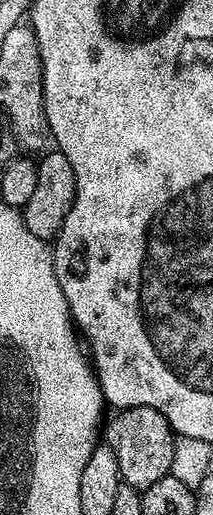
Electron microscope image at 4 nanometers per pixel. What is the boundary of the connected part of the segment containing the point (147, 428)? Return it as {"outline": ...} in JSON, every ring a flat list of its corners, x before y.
{"outline":[[124,407,115,415,118,416,104,427,105,446,110,447,112,453,116,453,121,482,140,492,146,491,156,485,160,477,171,474,176,432,171,429,164,413,151,407]]}

